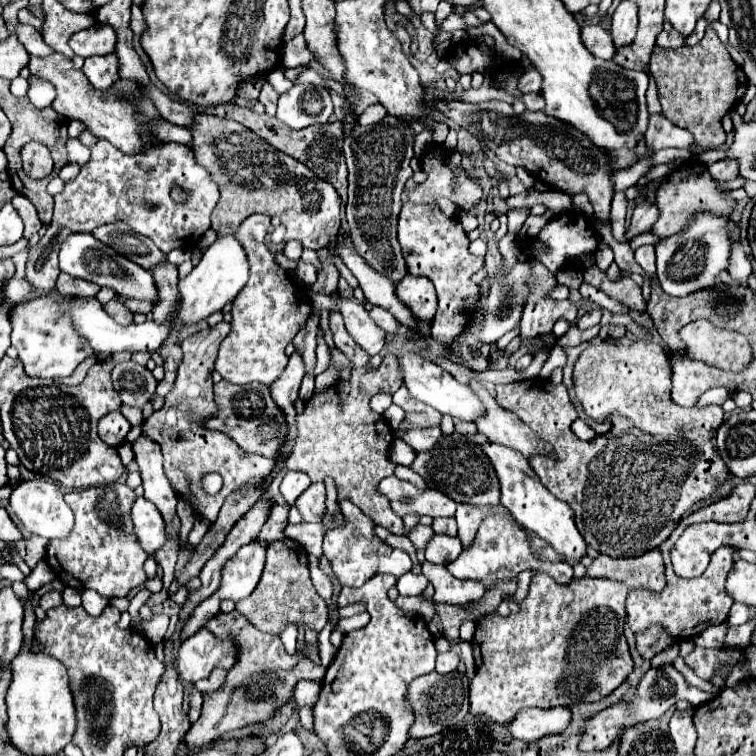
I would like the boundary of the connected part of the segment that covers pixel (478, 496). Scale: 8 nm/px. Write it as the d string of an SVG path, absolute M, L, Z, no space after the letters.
M441 436L433 454L417 454L411 468L435 490L441 490L455 502L467 502L475 506L499 504L499 482L493 474L493 466L481 452L481 446L467 442L463 436Z

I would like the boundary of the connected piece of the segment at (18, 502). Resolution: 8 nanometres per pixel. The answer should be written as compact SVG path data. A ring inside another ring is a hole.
M33 478L33 480L21 480L9 498L9 504L13 512L21 518L23 526L37 536L43 536L47 540L53 538L65 538L69 536L69 530L73 528L73 514L69 506L63 500L63 490L59 484L55 484L51 478Z

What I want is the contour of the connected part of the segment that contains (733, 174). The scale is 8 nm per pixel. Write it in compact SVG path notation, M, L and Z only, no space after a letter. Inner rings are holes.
M733 160L715 162L707 170L715 180L733 180L733 178L737 178L737 162L733 162Z

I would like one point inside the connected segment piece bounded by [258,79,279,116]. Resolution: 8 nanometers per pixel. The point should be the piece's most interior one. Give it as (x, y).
(268, 96)

